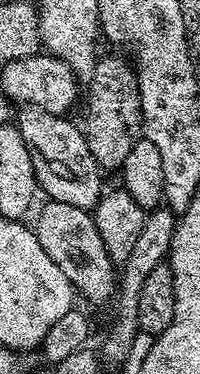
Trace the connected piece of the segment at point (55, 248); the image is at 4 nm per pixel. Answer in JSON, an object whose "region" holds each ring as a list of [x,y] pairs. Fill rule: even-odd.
{"region":[[[51,200],[45,203],[36,222],[34,221],[38,244],[42,244],[46,256],[50,256],[50,260],[54,260],[58,268],[62,268],[66,280],[70,280],[79,295],[81,293],[94,304],[102,304],[107,299],[109,301],[115,293],[118,274],[111,256],[106,252],[106,244],[102,244],[102,236],[98,236],[92,214],[82,208],[74,208],[74,204]]]}

